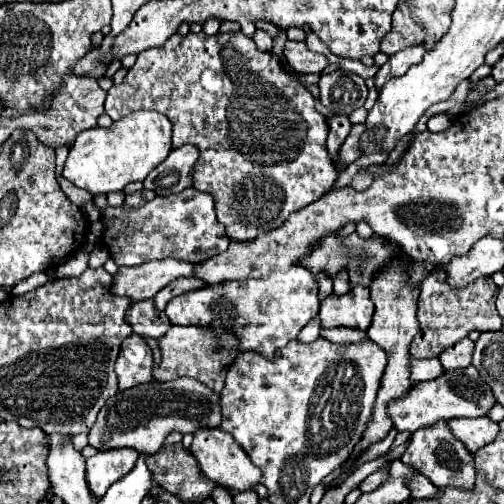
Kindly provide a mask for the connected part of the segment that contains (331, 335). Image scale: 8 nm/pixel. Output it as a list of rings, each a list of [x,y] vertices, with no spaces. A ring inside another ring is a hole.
[[[332,328],[332,330],[322,330],[320,336],[328,338],[330,342],[338,342],[338,344],[368,340],[368,334],[366,334],[364,330],[356,330],[356,328]]]

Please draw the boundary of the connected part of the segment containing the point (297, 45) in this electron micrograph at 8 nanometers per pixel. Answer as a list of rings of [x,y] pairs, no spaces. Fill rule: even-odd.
[[[286,40],[284,56],[296,72],[304,72],[304,74],[310,74],[310,72],[320,74],[328,64],[328,60],[322,54],[310,52],[304,42],[294,42],[294,40]]]

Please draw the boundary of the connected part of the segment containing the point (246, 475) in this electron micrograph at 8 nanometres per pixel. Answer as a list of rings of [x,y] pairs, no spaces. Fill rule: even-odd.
[[[216,428],[216,430],[198,430],[194,434],[192,454],[200,462],[202,474],[206,478],[226,486],[230,492],[246,492],[246,490],[252,490],[254,486],[260,484],[262,472],[250,462],[248,454],[244,454],[244,450],[240,450],[240,446],[236,446],[234,438],[226,432],[222,432],[220,428]]]

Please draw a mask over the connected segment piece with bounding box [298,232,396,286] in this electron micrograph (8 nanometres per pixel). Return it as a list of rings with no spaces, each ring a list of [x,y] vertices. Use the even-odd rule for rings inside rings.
[[[356,232],[346,236],[344,240],[338,240],[336,234],[330,234],[328,238],[322,240],[322,244],[312,250],[312,254],[304,260],[300,260],[298,264],[306,266],[308,270],[312,270],[314,274],[320,270],[326,270],[330,276],[334,276],[338,270],[342,268],[350,268],[350,286],[362,284],[362,286],[370,286],[372,274],[376,274],[376,270],[380,270],[380,266],[384,266],[384,262],[392,256],[392,248],[396,250],[396,246],[392,246],[388,240],[384,240],[382,236],[372,236],[368,240],[362,240]]]

